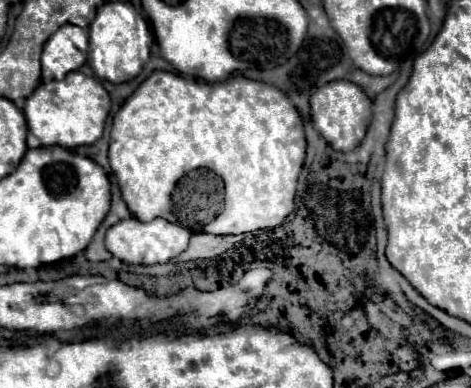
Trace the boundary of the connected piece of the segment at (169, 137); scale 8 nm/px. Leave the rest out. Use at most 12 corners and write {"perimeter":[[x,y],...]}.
{"perimeter":[[155,71],[109,163],[139,221],[279,227],[301,115],[241,75]]}

